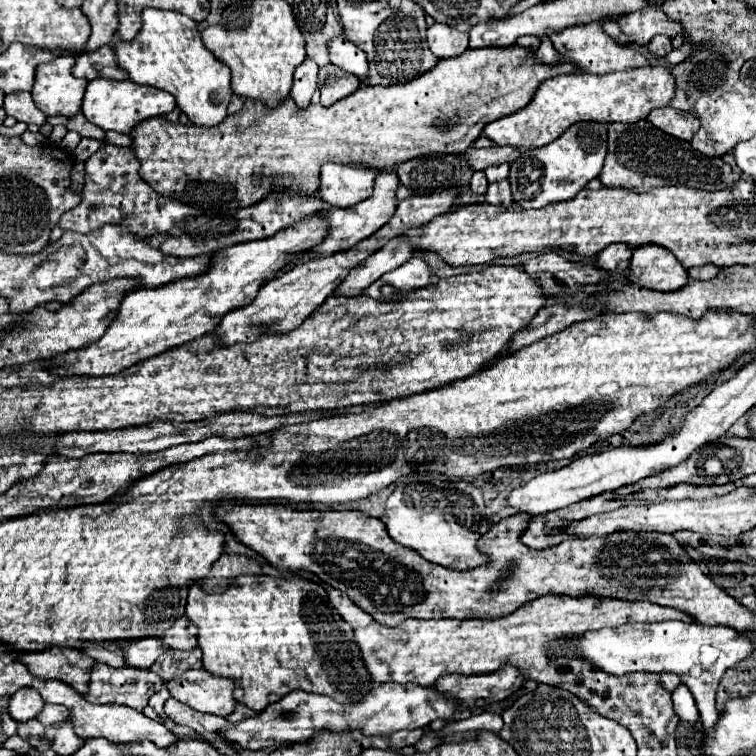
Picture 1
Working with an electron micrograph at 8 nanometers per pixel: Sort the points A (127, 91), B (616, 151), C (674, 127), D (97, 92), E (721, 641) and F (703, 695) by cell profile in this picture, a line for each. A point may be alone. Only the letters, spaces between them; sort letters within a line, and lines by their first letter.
A D
B
C
E F

